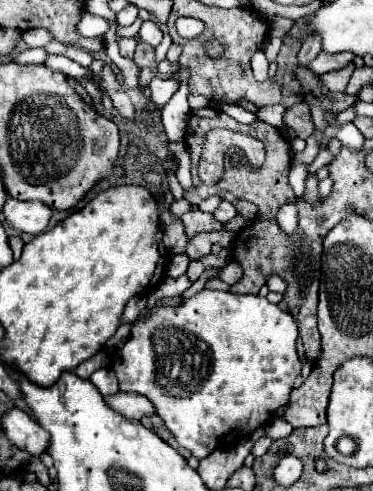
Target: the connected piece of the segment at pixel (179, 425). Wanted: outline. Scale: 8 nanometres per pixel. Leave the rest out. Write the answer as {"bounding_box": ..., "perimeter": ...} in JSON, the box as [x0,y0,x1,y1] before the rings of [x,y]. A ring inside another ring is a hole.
{"bounding_box":[111,288,301,460],"perimeter":[[[203,288],[199,294],[181,300],[179,306],[153,306],[153,308],[147,310],[147,314],[143,318],[139,316],[131,324],[131,334],[125,340],[125,344],[117,352],[113,352],[111,370],[117,374],[119,388],[125,390],[125,392],[137,392],[137,394],[149,398],[153,402],[153,406],[155,406],[155,414],[163,420],[165,428],[175,436],[177,444],[187,448],[195,458],[201,460],[201,458],[209,456],[213,450],[227,448],[227,446],[235,444],[237,440],[253,434],[261,424],[267,424],[267,422],[273,420],[273,416],[275,416],[275,412],[277,412],[277,408],[281,404],[289,402],[293,382],[301,374],[301,360],[299,360],[295,342],[297,342],[297,324],[295,324],[293,316],[283,312],[277,304],[271,304],[267,298],[253,296],[253,294],[233,294],[233,292],[219,292],[219,290]],[[185,370],[189,370],[187,380],[183,378]]]}

